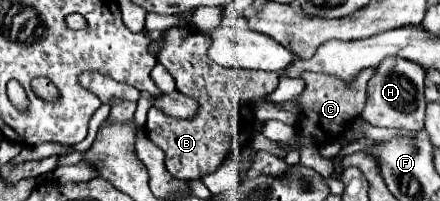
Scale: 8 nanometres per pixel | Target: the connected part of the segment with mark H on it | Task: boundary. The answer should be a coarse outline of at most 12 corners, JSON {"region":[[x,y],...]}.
{"region":[[386,57],[360,113],[378,127],[424,129],[424,69]]}

